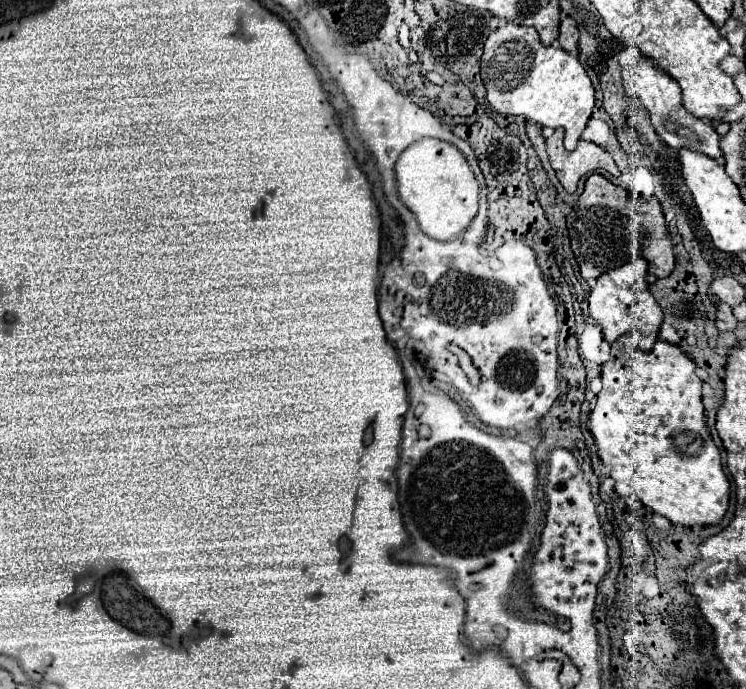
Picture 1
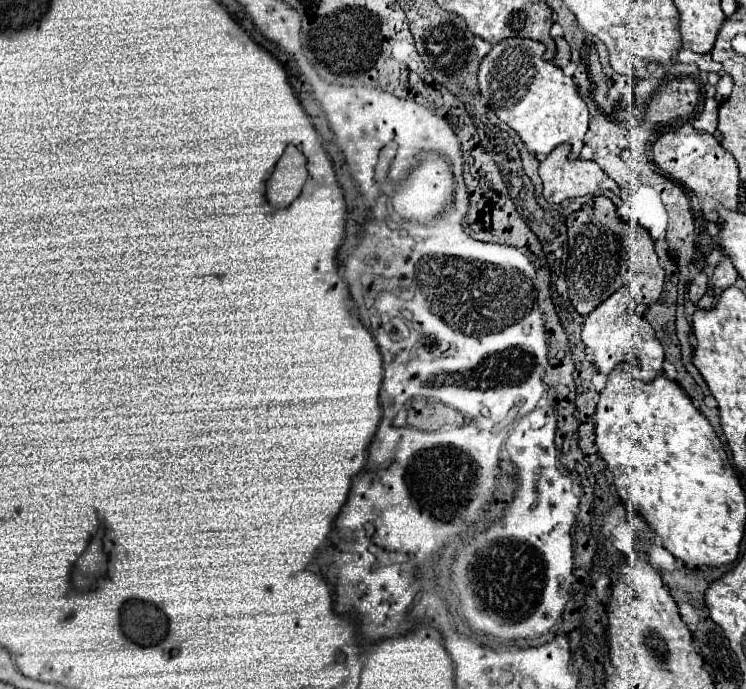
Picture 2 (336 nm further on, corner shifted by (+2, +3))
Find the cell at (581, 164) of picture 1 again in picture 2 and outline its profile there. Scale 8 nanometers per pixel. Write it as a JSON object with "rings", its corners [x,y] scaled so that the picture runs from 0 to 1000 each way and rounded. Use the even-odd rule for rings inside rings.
{"rings":[[[751,209],[745,212],[732,232],[724,235],[724,258],[729,267],[727,284],[732,287],[732,293],[737,296],[751,296],[756,290],[764,287],[777,287],[777,284],[794,284],[802,282],[807,276],[818,276],[823,282],[828,282],[828,267],[799,238],[799,235],[786,235],[786,232],[761,232],[764,224],[764,212],[761,209]]]}

